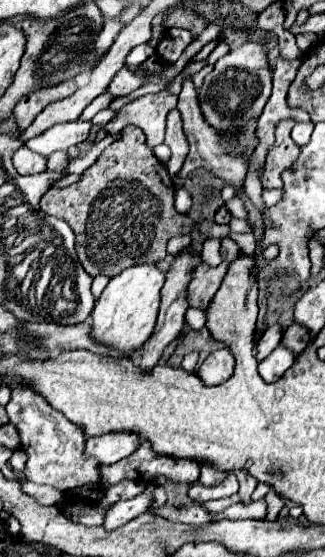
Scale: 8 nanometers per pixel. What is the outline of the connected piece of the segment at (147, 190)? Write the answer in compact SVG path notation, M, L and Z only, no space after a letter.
M127 126L123 128L123 132L125 134L121 136L121 140L105 148L99 160L81 174L81 180L77 184L71 184L67 188L51 188L41 198L41 210L45 214L65 220L75 232L75 248L79 254L79 262L89 276L105 274L113 278L129 266L155 264L165 258L169 238L177 234L189 234L193 228L191 218L175 212L173 178L169 176L167 168L155 158L153 150L147 148L143 130L137 126Z

